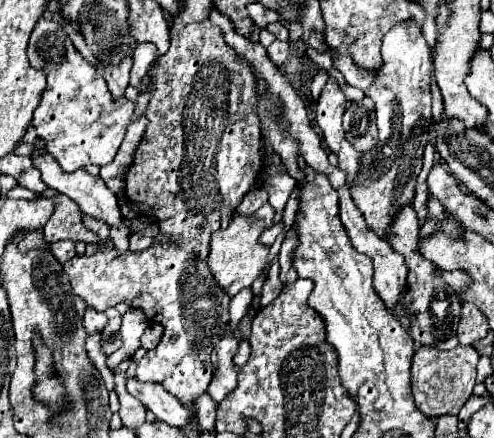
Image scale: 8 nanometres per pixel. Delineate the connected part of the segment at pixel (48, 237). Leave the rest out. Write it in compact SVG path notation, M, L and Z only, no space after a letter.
M45 190L41 192L41 196L53 200L55 204L55 212L51 214L51 218L47 220L47 224L43 226L43 236L45 242L55 242L55 240L73 240L73 242L97 242L97 236L91 234L81 218L81 210L77 210L77 204L71 198L65 198L65 194L59 194L55 190Z

